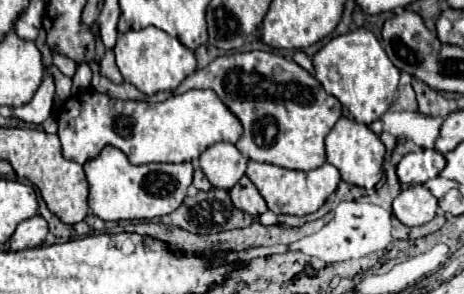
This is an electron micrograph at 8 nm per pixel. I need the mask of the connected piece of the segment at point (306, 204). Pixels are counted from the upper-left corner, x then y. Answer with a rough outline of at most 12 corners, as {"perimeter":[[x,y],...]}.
{"perimeter":[[251,160],[271,212],[317,212],[341,182],[329,162],[299,172]]}

